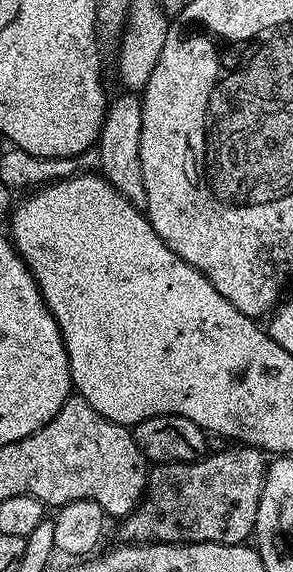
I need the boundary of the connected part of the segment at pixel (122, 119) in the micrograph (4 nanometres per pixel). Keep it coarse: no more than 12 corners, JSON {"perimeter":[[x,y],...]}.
{"perimeter":[[141,98],[108,102],[95,146],[100,176],[147,207],[139,135]]}

